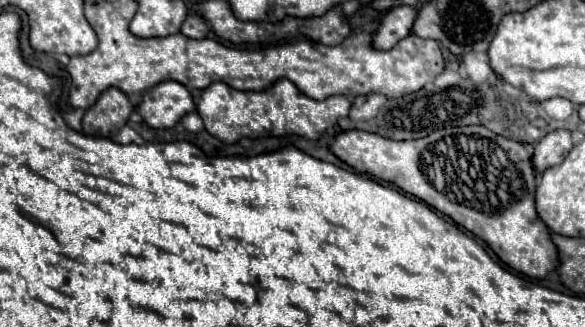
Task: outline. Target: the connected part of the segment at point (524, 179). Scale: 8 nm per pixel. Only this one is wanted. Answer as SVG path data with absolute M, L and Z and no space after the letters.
M467 125L463 129L437 129L427 137L415 141L391 141L369 131L343 131L335 135L329 145L341 161L351 165L355 171L375 175L383 181L391 181L403 191L419 197L427 205L451 217L457 225L469 229L475 237L483 239L495 255L511 269L543 279L549 271L557 267L557 247L549 239L547 225L539 219L535 211L535 173L529 161L529 151L525 145L505 139L483 125Z

